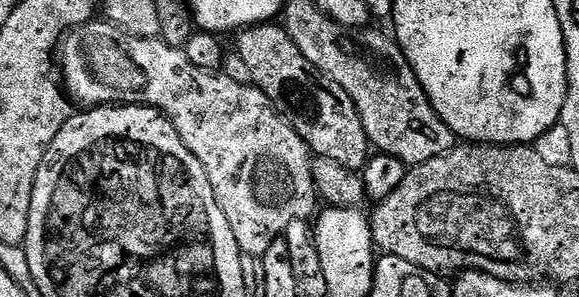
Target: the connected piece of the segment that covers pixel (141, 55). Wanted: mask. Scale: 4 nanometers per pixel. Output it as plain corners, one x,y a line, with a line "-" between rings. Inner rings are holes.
87,23
68,33
64,39
63,84
68,95
76,103
78,100
81,106
139,104
156,108
165,115
175,126
179,138
183,138
183,146
199,158
211,182
211,190
215,190
215,198
227,214
227,222
231,222
231,234
235,234
235,242
242,253
264,257
270,246
278,243
284,237
281,235
296,220
312,221
318,215
319,189
313,175
310,150
303,138
299,138
297,131
274,108
267,94
253,84
240,84
216,71
192,65
185,50
167,46
159,38
135,38
111,23
97,23

